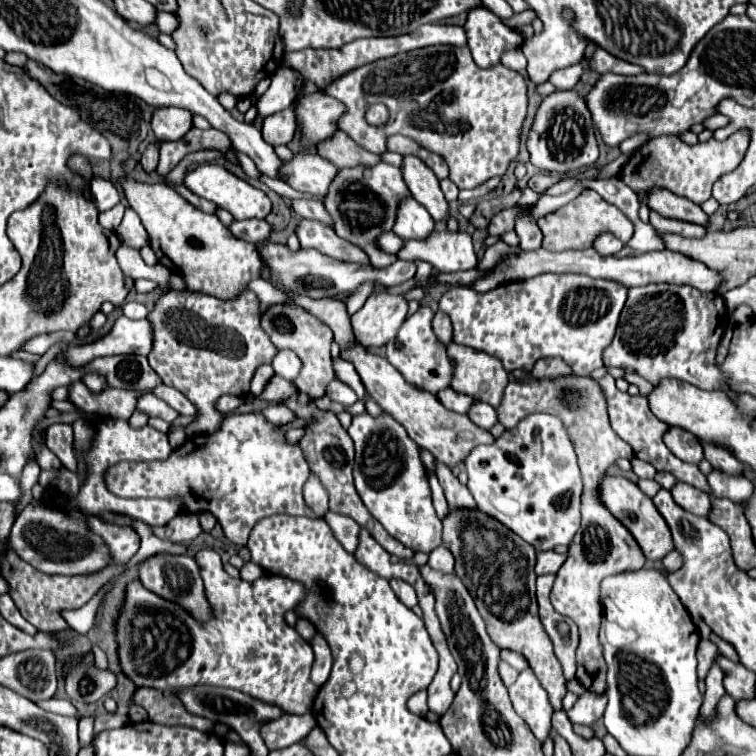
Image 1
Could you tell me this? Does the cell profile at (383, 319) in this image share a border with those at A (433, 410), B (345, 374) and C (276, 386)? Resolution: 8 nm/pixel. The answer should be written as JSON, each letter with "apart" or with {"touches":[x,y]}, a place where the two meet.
{"A":{"touches":[361,343]},"B":"apart","C":"apart"}

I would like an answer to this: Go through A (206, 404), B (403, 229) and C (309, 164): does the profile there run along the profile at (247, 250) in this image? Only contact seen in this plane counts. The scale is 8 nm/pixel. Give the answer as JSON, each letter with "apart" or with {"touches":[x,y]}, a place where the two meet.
{"A":{"touches":[213,295]},"B":"apart","C":"apart"}

